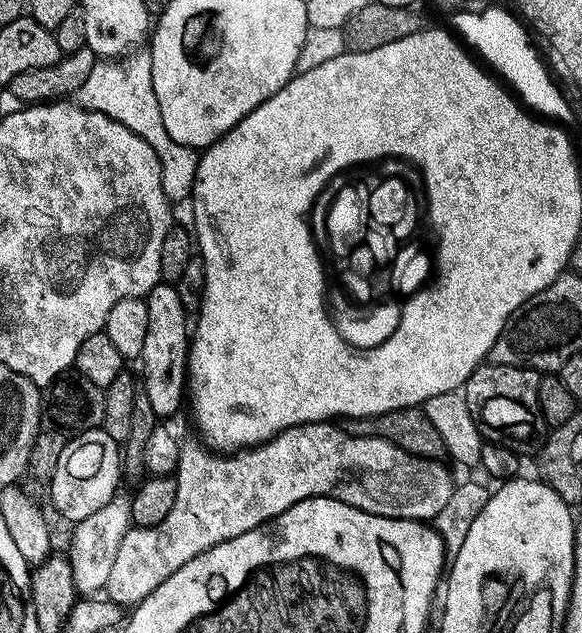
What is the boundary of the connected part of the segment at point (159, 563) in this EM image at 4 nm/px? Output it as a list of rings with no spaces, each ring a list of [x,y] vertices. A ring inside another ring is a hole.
[[[334,422],[302,423],[290,427],[260,443],[257,447],[234,453],[216,453],[202,442],[179,444],[179,463],[176,481],[176,501],[173,509],[160,524],[155,527],[132,526],[124,535],[117,549],[116,559],[109,570],[109,579],[105,588],[108,600],[119,603],[124,609],[134,608],[153,589],[161,586],[181,565],[193,561],[202,551],[224,543],[226,539],[237,537],[254,527],[260,527],[270,519],[276,519],[285,509],[295,503],[324,495],[353,505],[365,513],[384,515],[390,519],[418,519],[434,521],[442,506],[448,504],[456,480],[451,480],[446,462],[438,459],[418,459],[415,455],[397,449],[384,439],[373,435],[349,437]]]

